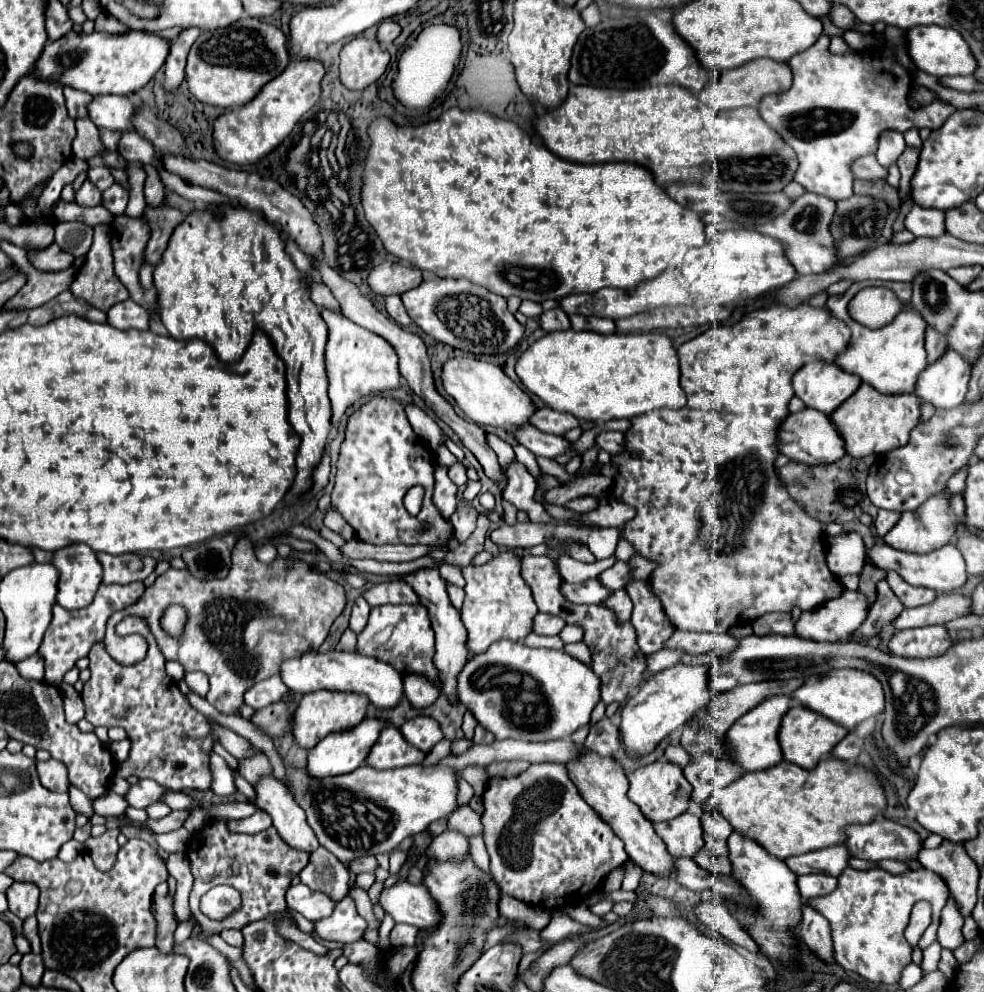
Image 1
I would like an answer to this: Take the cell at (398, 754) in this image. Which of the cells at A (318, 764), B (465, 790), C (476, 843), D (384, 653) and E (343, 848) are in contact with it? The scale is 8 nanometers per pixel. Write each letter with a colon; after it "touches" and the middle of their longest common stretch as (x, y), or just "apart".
A: touches (373, 743)
B: apart
C: apart
D: apart
E: touches (390, 768)

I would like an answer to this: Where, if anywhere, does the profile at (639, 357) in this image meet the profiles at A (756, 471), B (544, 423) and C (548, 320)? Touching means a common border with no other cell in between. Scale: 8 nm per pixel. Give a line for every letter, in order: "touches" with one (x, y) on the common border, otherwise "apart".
A: touches (680, 387)
B: touches (563, 411)
C: touches (558, 331)

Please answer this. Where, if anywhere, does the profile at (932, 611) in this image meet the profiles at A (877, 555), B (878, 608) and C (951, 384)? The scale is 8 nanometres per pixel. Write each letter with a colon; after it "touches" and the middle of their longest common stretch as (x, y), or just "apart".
A: touches (947, 592)
B: touches (896, 616)
C: apart

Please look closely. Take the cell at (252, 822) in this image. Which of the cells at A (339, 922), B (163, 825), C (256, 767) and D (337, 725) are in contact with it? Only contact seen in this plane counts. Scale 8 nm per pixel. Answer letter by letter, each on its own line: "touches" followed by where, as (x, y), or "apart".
A: apart
B: apart
C: apart
D: apart

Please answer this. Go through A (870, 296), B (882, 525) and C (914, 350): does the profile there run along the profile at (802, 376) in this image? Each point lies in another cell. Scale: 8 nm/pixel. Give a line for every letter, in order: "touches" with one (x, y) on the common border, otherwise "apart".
A: apart
B: apart
C: touches (848, 372)

